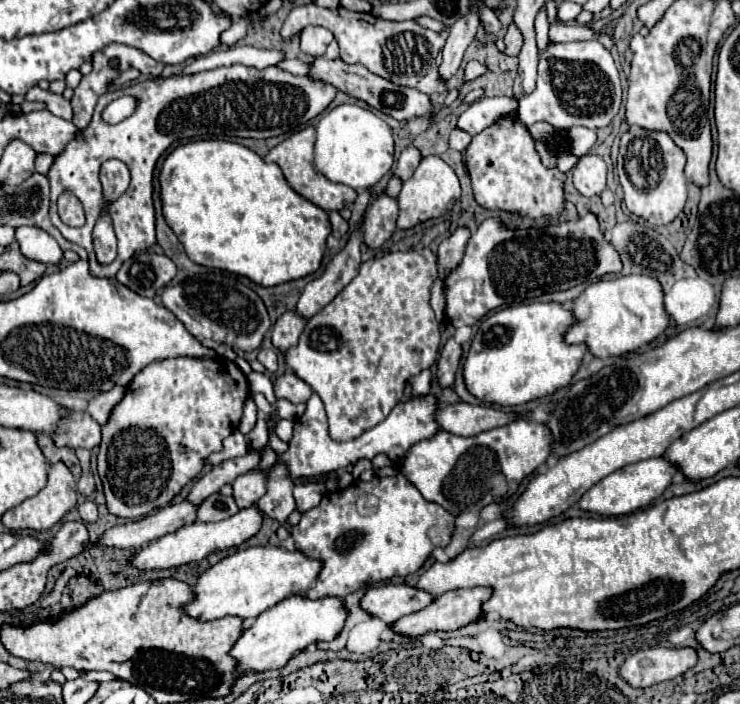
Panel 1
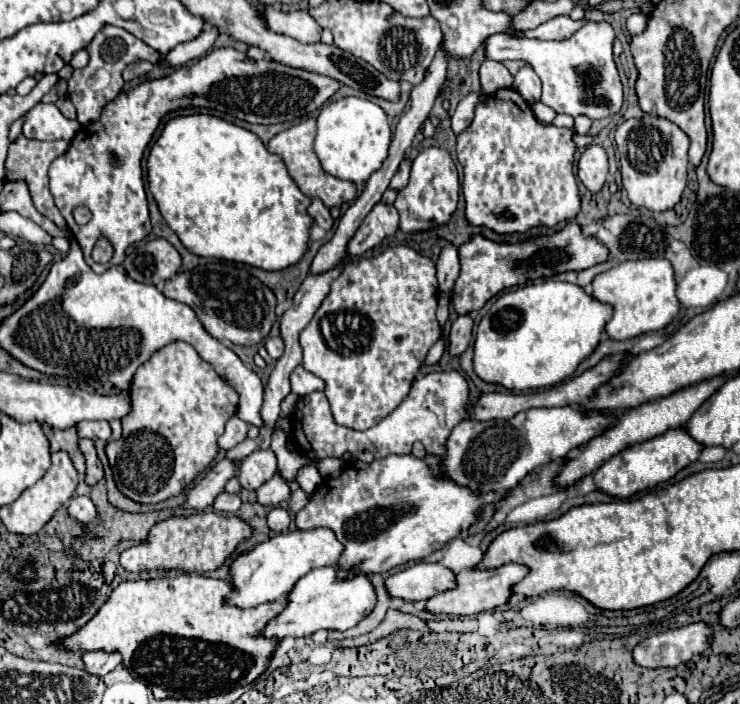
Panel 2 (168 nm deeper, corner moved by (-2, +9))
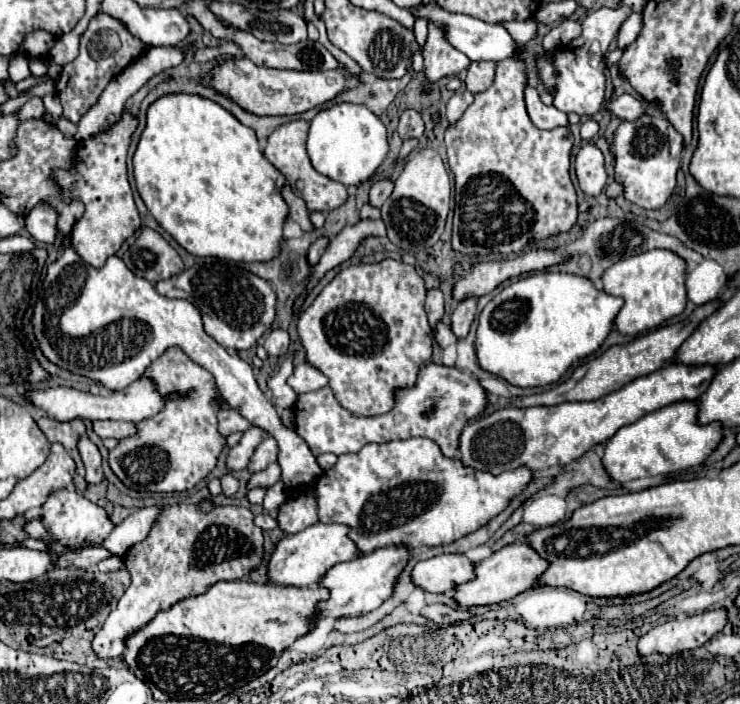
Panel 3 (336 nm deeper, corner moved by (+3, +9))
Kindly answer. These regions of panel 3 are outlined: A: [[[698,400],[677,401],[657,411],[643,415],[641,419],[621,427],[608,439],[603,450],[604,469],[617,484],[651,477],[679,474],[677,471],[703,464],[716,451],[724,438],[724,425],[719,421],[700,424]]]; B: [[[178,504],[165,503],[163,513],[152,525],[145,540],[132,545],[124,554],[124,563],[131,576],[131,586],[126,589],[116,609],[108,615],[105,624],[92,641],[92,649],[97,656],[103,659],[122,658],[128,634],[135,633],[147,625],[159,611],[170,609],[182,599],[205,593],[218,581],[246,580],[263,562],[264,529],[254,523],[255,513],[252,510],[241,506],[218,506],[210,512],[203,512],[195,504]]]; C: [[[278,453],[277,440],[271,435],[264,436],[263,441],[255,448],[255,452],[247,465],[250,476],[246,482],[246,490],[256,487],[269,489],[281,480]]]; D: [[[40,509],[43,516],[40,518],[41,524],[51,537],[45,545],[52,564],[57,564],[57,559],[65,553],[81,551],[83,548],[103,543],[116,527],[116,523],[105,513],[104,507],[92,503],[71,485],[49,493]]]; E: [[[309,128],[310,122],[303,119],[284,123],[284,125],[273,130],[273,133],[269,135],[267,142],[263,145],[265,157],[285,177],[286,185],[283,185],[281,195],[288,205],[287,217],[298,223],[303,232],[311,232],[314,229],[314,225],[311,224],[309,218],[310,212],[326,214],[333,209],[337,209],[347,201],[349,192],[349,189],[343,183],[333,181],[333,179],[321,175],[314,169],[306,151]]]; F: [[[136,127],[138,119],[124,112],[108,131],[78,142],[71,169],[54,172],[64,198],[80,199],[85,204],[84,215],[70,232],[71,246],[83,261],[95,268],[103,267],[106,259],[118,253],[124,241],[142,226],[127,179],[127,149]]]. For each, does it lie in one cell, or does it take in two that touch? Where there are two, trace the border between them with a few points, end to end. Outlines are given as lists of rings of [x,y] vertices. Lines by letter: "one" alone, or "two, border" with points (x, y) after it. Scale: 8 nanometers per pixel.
A: one
B: one
C: two, border (277, 462), (273, 461), (264, 468), (249, 473)
D: one
E: two, border (286, 184), (304, 202), (309, 212)
F: one

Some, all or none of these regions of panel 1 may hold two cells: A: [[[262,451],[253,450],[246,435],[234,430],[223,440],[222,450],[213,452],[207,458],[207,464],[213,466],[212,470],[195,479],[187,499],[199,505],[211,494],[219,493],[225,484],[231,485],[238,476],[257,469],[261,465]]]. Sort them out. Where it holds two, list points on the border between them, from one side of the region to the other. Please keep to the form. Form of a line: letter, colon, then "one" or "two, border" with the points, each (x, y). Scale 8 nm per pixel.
A: two, border (250, 447), (244, 454), (230, 457), (213, 466)

